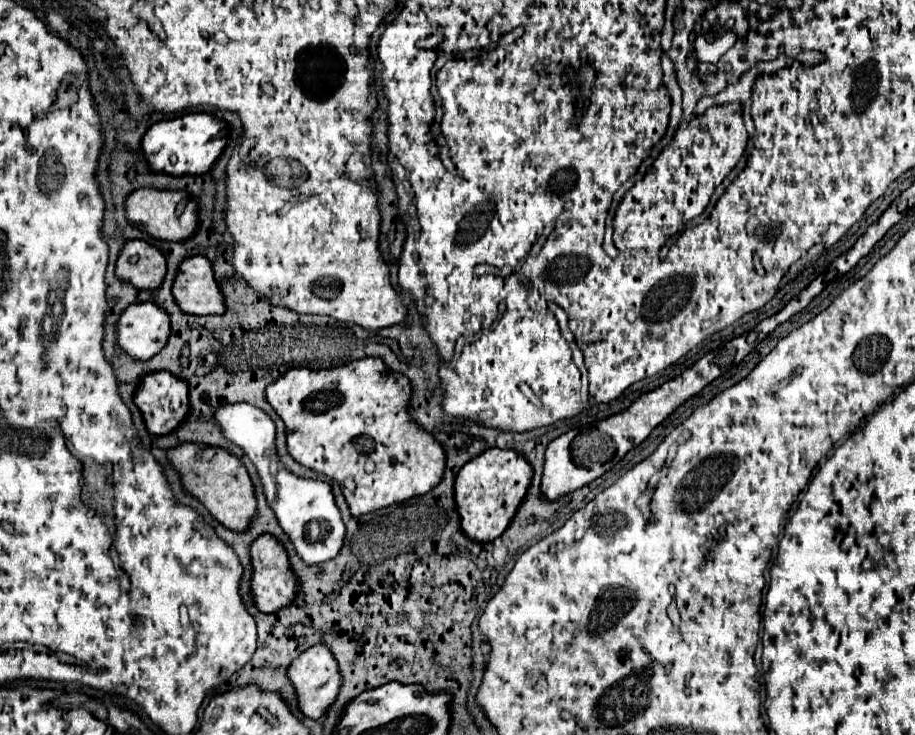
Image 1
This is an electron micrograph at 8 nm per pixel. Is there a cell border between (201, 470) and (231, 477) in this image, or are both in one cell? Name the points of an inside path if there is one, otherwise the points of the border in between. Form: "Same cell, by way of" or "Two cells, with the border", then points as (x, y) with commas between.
Same cell, by way of (215, 476)

